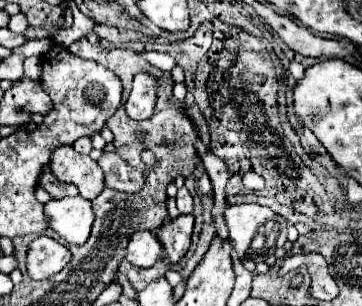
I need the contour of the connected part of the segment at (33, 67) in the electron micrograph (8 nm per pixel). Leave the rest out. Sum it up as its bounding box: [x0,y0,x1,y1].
[24,57,40,83]

